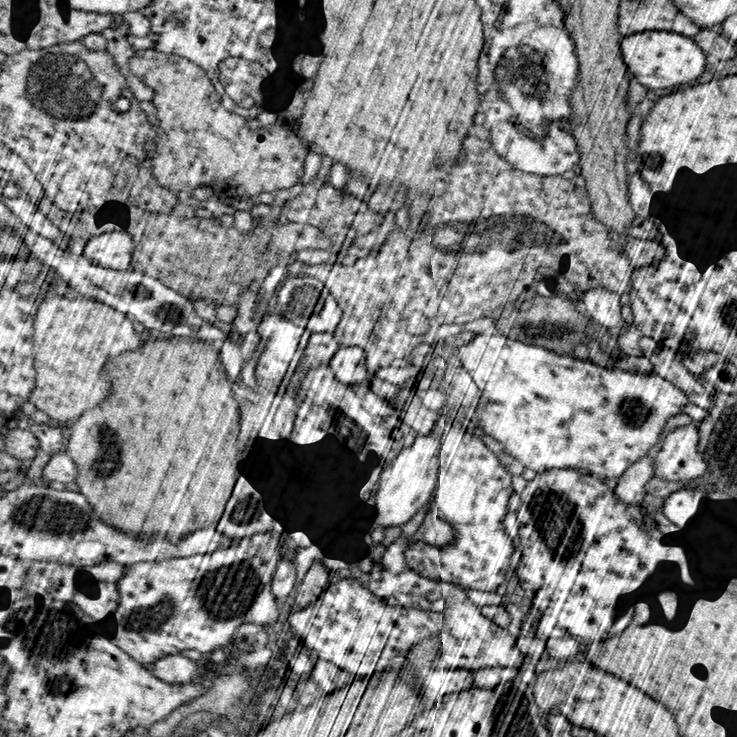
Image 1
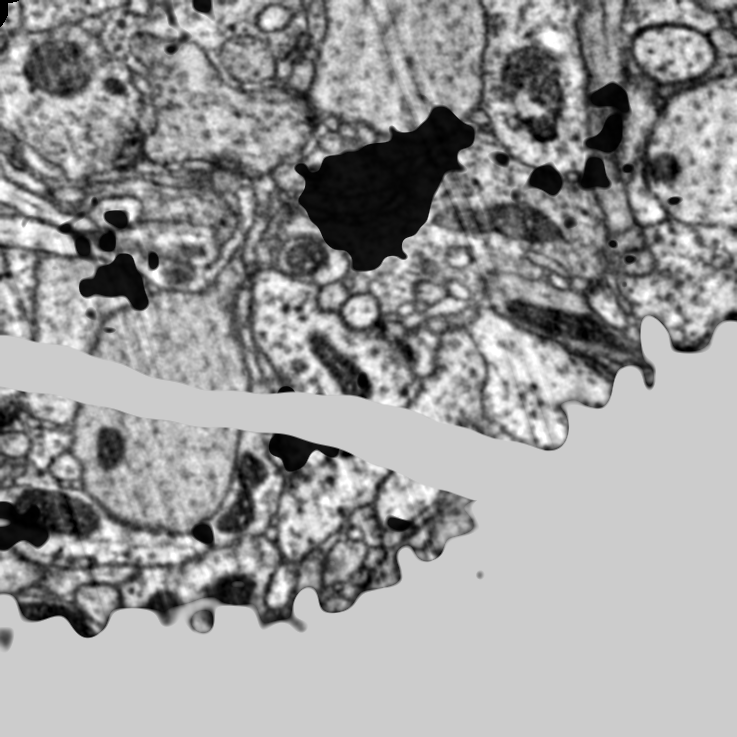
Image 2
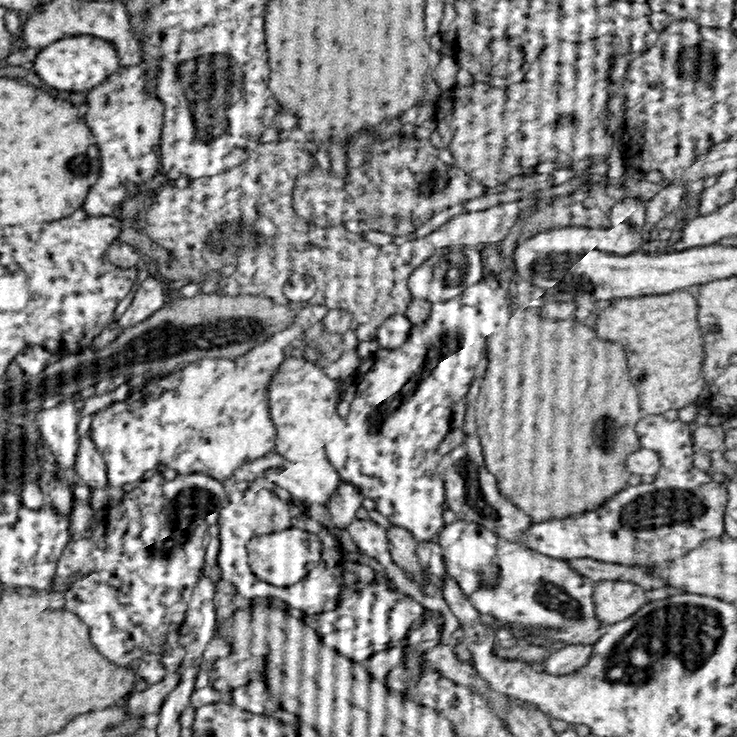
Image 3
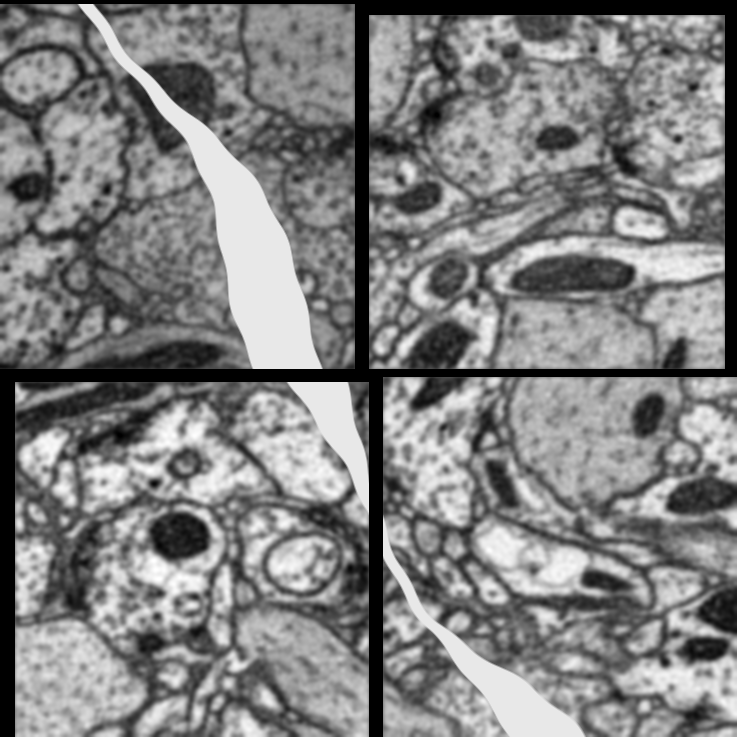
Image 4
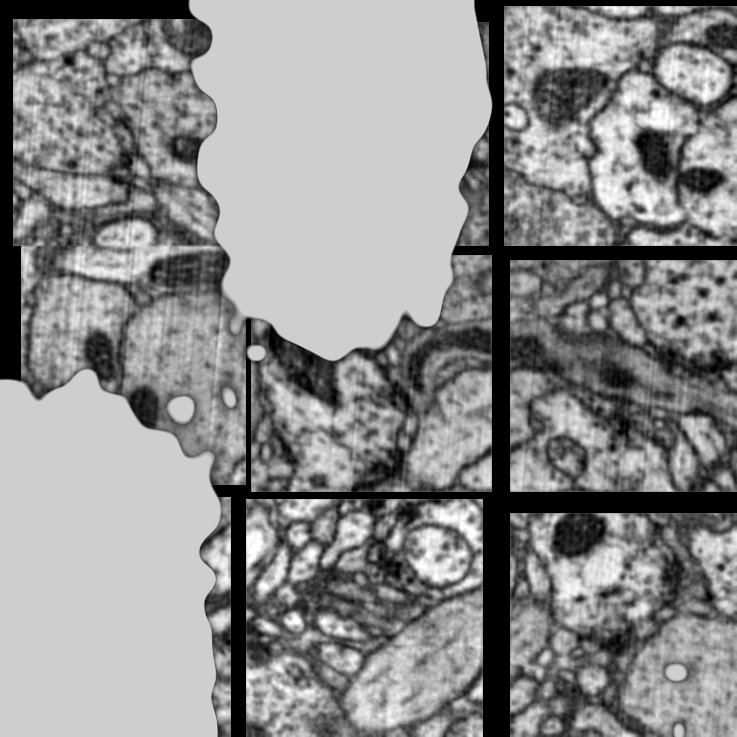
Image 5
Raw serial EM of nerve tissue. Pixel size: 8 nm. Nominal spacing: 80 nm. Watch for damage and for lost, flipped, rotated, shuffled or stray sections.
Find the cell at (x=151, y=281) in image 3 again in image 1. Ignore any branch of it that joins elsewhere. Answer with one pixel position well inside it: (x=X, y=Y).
(x=602, y=305)

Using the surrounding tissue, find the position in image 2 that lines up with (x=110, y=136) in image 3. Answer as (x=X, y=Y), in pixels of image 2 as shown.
(x=642, y=132)

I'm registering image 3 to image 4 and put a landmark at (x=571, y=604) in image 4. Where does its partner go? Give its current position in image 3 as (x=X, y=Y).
(x=518, y=619)

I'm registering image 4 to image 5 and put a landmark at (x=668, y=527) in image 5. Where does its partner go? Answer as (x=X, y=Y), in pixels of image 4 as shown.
(x=82, y=528)

